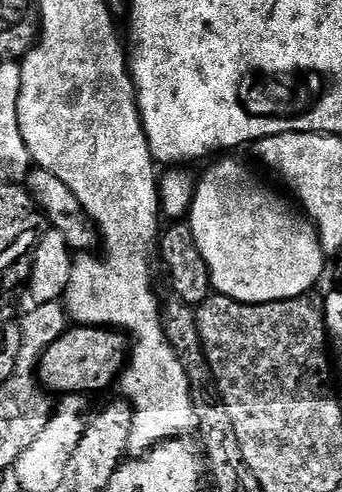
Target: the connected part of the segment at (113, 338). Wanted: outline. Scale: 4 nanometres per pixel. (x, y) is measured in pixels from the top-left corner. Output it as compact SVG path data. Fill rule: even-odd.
M73 326L61 333L61 337L41 356L35 373L40 387L46 393L75 396L101 392L109 383L120 377L127 363L127 340L118 331L92 326Z

